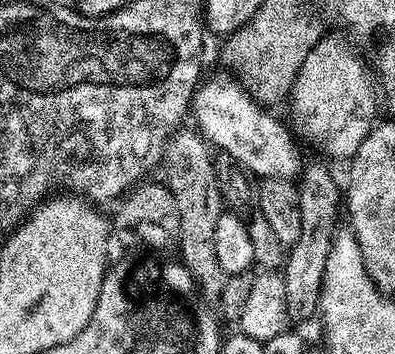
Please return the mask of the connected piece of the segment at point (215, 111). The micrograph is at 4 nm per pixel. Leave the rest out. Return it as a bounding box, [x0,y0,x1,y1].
[190,78,306,180]

